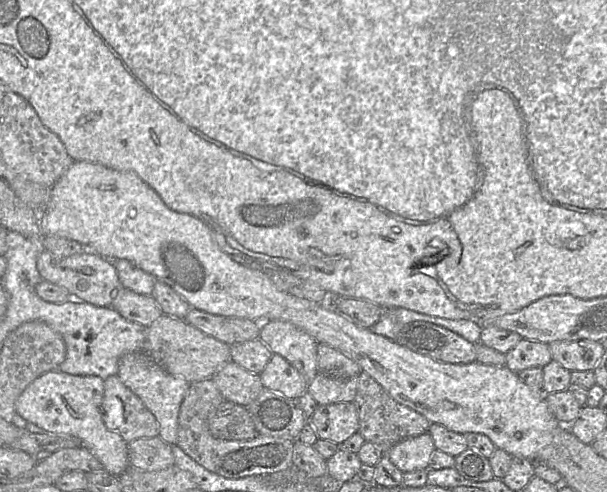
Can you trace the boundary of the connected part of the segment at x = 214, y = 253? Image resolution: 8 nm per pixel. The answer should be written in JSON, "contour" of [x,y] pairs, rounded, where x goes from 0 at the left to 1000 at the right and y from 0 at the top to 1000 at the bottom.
{"contour":[[[122,327],[107,354],[84,380],[82,407],[76,425],[64,441],[64,461],[69,484],[76,480],[110,484],[135,496],[140,508],[157,512],[171,524],[181,528],[206,526],[214,530],[236,551],[254,561],[257,569],[280,581],[315,622],[315,626],[323,626],[353,640],[392,644],[425,652],[428,659],[432,659],[435,652],[450,650],[478,654],[489,667],[516,685],[526,699],[540,701],[542,705],[560,713],[577,730],[583,732],[593,744],[596,756],[606,760],[618,774],[621,774],[652,817],[692,839],[703,850],[710,862],[725,862],[735,868],[738,874],[764,884],[776,878],[797,882],[806,888],[819,913],[834,917],[843,929],[862,929],[875,935],[881,943],[886,931],[886,917],[906,896],[909,876],[919,868],[919,864],[924,864],[904,833],[898,815],[898,801],[893,795],[876,793],[857,772],[852,758],[842,754],[834,746],[834,742],[812,744],[794,740],[787,734],[781,734],[773,740],[745,740],[718,734],[705,724],[677,713],[671,705],[659,701],[649,691],[618,679],[611,669],[601,669],[598,665],[588,663],[577,648],[558,636],[549,624],[542,624],[539,618],[512,614],[509,610],[491,606],[460,589],[450,577],[450,573],[430,553],[415,549],[387,533],[376,514],[367,510],[359,500],[346,463],[333,447],[321,439],[288,431],[277,423],[264,398],[244,374],[234,368],[221,350],[188,346],[153,329]]]}

